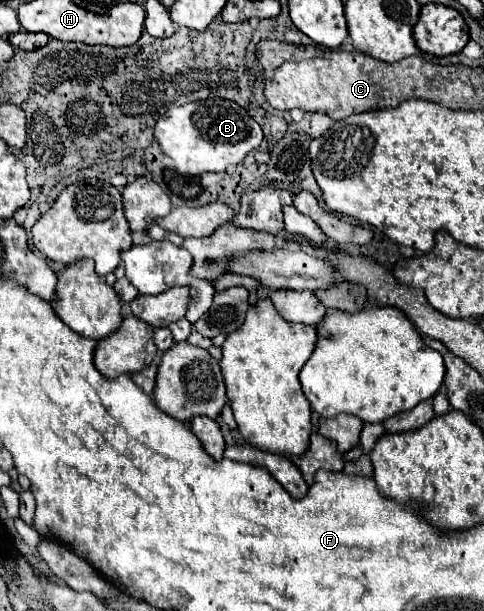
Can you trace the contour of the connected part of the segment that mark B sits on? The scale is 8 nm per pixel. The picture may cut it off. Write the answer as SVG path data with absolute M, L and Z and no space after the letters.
M206 98L202 102L190 102L170 108L158 118L154 136L166 156L174 160L174 170L186 176L198 176L204 172L222 172L228 166L236 166L246 154L262 144L262 128L258 122L236 102L222 98Z

